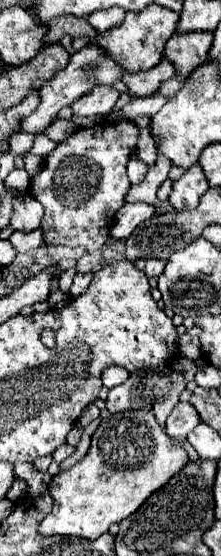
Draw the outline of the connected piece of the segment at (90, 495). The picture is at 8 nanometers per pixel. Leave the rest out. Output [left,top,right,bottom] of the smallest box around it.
[39,411,187,539]

